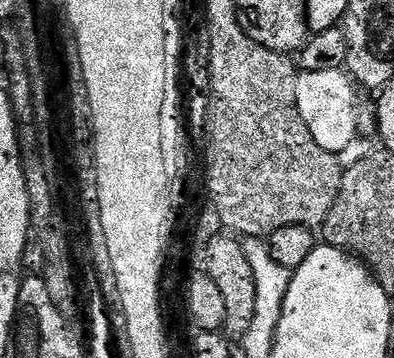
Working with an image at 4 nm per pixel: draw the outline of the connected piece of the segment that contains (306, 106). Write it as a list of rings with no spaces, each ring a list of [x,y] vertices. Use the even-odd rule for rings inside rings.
[[[343,70],[300,71],[297,82],[297,110],[309,126],[309,134],[313,134],[313,142],[321,146],[321,150],[339,153],[349,142],[360,135],[359,114],[361,105],[355,97],[357,91],[350,75]]]

